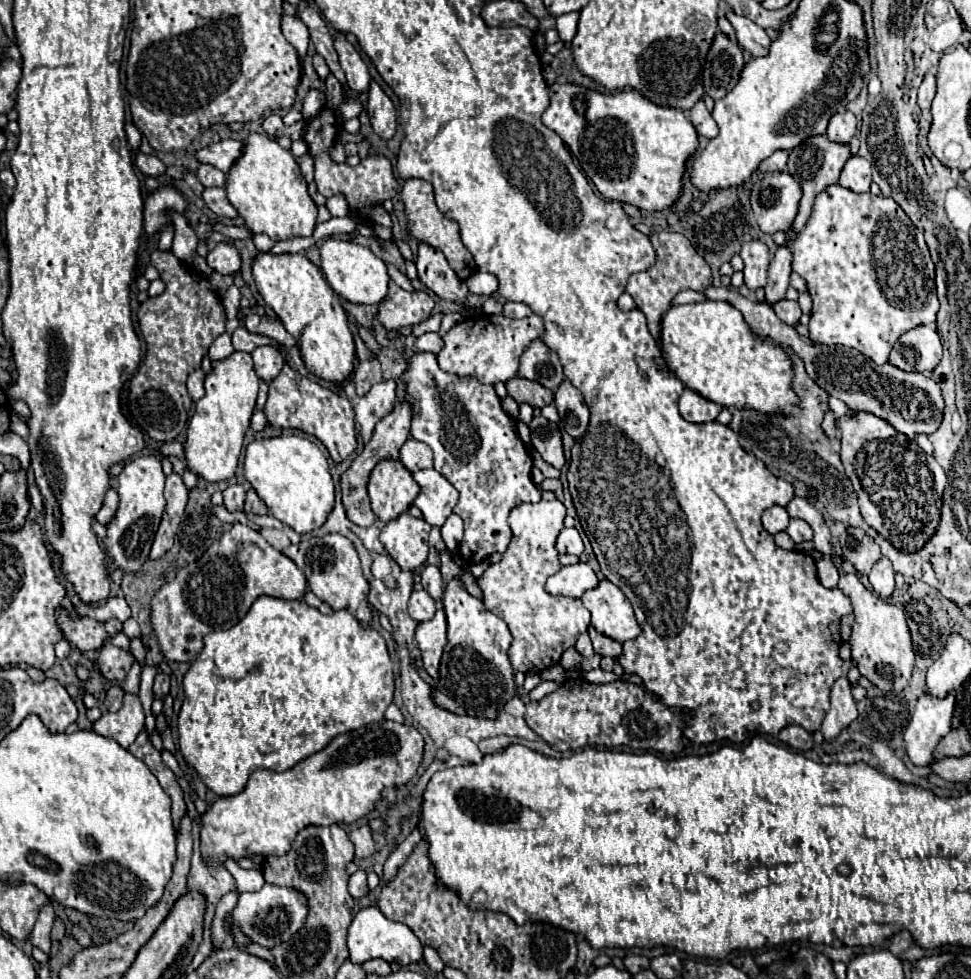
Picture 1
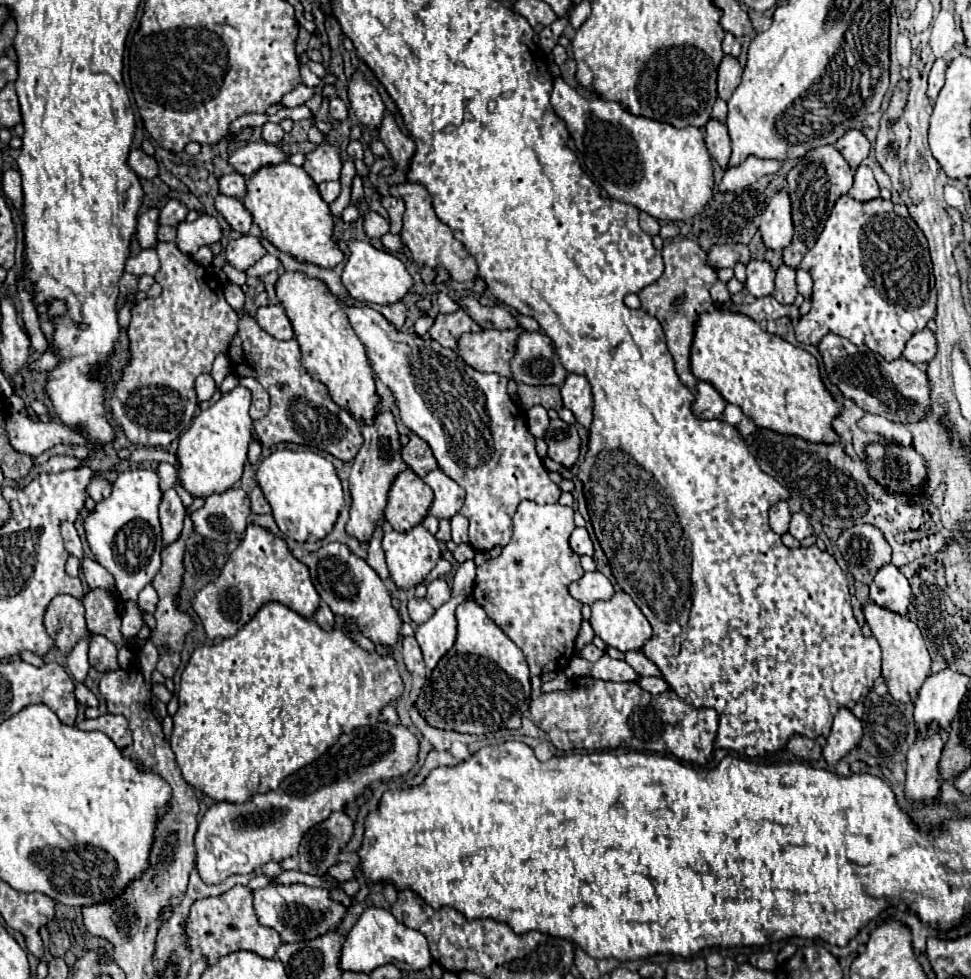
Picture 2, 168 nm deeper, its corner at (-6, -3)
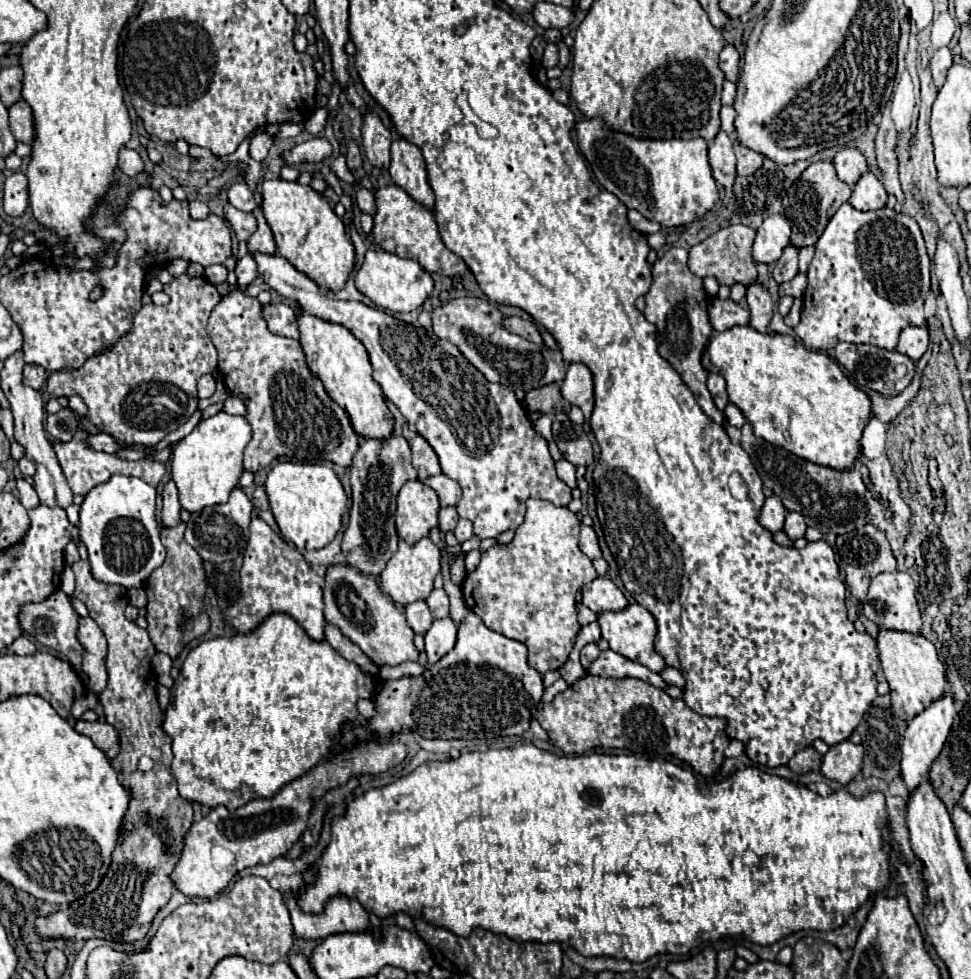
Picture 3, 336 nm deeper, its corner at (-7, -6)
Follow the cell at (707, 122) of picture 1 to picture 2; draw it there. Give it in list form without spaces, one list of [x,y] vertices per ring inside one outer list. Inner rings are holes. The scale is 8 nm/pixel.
[[[710,118],[704,126],[704,134],[706,134],[704,138],[706,138],[708,152],[712,154],[712,158],[718,160],[722,168],[726,168],[728,158],[730,158],[730,138],[728,138],[726,124],[722,124],[716,118]]]

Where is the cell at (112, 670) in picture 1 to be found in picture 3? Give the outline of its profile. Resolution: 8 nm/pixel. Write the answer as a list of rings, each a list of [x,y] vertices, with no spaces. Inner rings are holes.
[[[79,617],[77,639],[83,645],[83,663],[81,673],[87,675],[89,687],[95,695],[99,695],[107,685],[107,671],[105,671],[105,653],[107,641],[97,623],[91,617]]]

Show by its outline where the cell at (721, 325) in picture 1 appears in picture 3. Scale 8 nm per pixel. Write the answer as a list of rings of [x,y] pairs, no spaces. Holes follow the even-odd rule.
[[[745,325],[727,329],[723,333],[713,331],[703,355],[703,365],[709,371],[721,373],[725,377],[729,401],[743,411],[747,421],[753,425],[757,437],[765,439],[771,445],[787,449],[805,461],[813,461],[815,465],[821,467],[829,469],[853,467],[861,451],[859,447],[861,433],[873,417],[871,399],[865,391],[861,391],[849,381],[849,377],[841,371],[837,361],[833,361],[821,351],[805,349],[791,335],[759,333],[753,327]]]

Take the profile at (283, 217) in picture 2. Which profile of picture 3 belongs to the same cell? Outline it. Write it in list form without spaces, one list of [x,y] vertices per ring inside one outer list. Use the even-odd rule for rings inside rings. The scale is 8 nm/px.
[[[283,179],[263,181],[261,195],[263,213],[275,235],[279,255],[293,263],[297,271],[305,273],[321,289],[343,289],[355,265],[355,249],[345,233],[343,221],[335,215],[335,211],[323,199],[323,195],[313,191],[309,185],[299,185],[295,181]]]

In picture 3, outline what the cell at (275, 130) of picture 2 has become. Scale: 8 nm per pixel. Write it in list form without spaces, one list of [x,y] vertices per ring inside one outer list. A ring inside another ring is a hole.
[[[259,133],[259,135],[255,135],[255,137],[251,139],[251,143],[249,143],[249,155],[251,155],[255,161],[263,161],[263,159],[267,157],[271,145],[273,145],[273,137],[271,137],[269,133]]]

